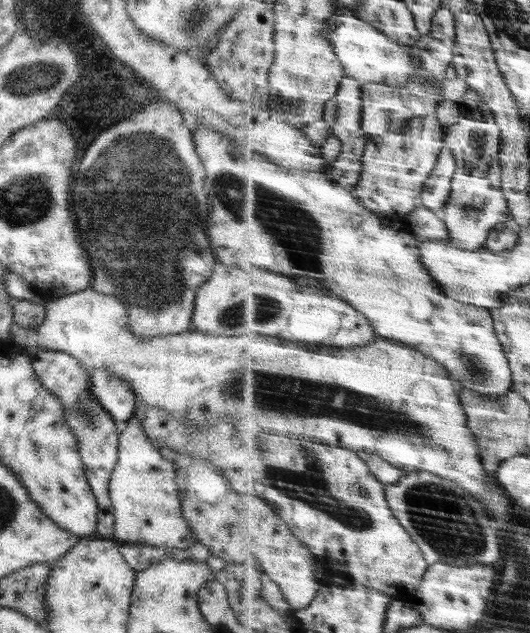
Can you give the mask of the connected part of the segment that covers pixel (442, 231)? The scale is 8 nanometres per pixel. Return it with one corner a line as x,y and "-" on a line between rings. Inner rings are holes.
418,204
406,226
424,241
449,241
448,224
438,216
438,212
424,204

